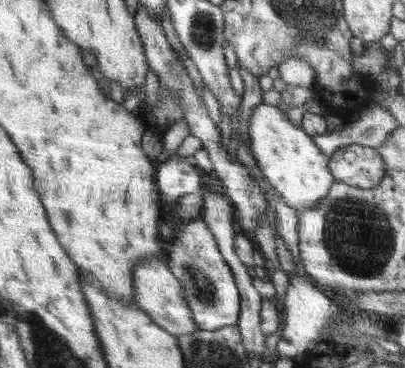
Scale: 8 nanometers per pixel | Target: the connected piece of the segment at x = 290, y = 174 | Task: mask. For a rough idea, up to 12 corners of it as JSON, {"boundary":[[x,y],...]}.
{"boundary":[[252,109],[256,163],[287,207],[309,211],[336,181],[286,112]]}

